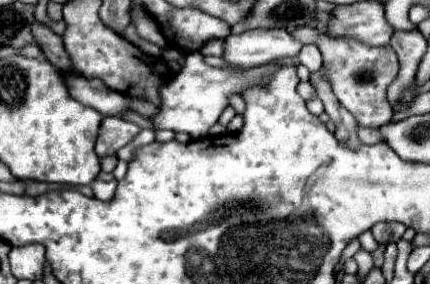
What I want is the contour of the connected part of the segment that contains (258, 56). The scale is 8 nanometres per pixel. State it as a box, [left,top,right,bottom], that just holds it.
[223,28,301,68]

